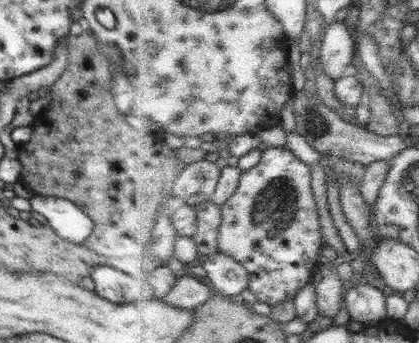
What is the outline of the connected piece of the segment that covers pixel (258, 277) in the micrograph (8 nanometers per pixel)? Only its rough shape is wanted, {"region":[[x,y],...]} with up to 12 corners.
{"region":[[264,151],[223,207],[220,250],[273,306],[322,268],[311,166]]}

